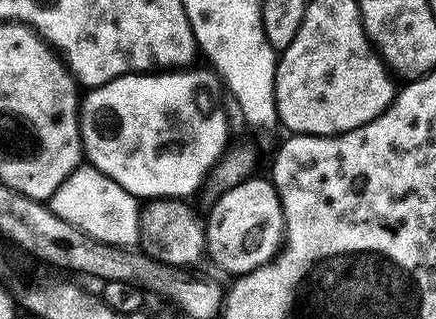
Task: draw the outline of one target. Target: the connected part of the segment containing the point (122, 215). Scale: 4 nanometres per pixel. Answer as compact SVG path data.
M80 166L48 201L48 207L64 222L76 226L85 236L99 244L107 244L118 250L126 250L129 244L137 245L140 240L140 200L124 186L108 178L99 168Z

